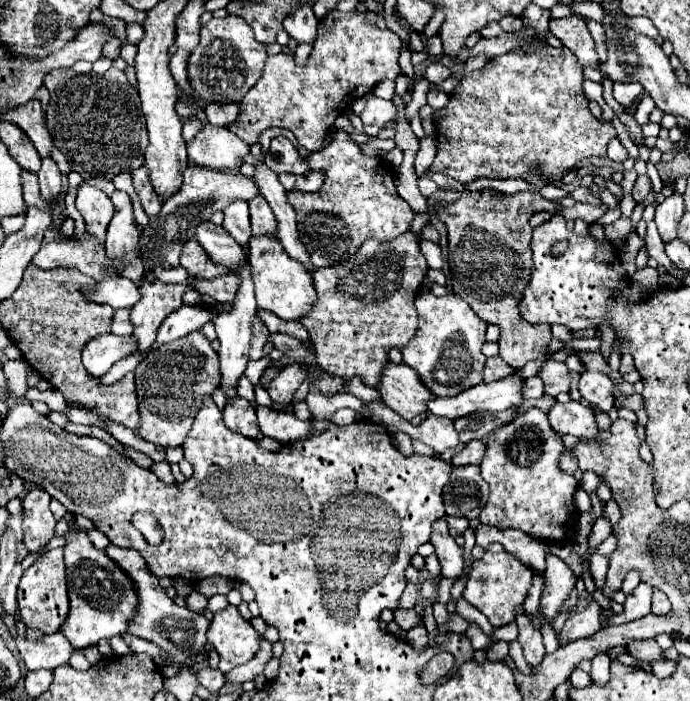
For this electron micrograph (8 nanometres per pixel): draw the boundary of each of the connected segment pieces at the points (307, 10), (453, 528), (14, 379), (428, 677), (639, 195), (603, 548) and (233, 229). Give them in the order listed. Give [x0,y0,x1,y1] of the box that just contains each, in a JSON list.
[[283,4,319,44],[447,516,469,536],[1,360,29,398],[421,652,453,684],[633,176,651,202],[592,534,617,558],[223,202,251,244]]

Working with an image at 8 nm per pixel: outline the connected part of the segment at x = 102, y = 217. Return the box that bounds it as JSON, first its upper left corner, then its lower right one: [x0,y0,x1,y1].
[77,184,113,240]

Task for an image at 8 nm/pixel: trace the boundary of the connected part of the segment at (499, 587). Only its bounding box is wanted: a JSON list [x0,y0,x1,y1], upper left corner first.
[463,544,533,628]

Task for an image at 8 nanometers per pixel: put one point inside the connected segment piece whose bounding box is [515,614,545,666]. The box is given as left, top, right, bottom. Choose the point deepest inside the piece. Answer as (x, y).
(529, 638)

